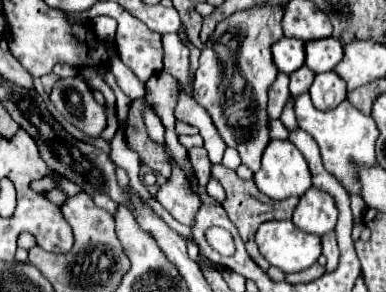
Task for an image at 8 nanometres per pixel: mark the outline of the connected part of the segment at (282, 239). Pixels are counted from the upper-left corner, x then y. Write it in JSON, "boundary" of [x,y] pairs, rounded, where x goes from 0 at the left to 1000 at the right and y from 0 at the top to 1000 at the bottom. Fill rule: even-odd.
{"boundary":[[[689,757],[663,791],[679,880],[736,935],[788,928],[829,880],[829,812],[788,798],[756,757]]]}

